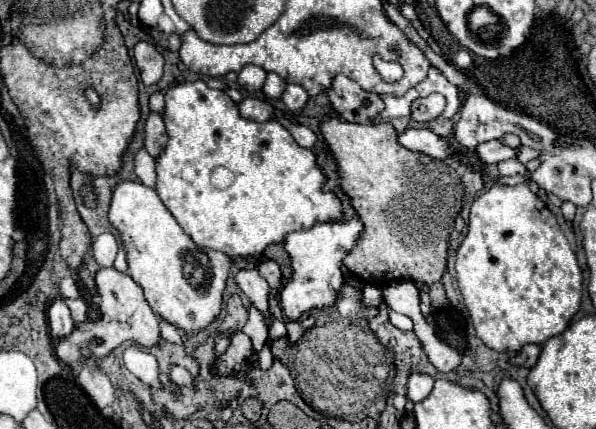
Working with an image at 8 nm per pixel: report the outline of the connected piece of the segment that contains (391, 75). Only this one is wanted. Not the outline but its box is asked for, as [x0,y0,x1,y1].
[372,55,404,83]

